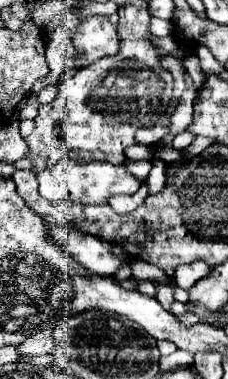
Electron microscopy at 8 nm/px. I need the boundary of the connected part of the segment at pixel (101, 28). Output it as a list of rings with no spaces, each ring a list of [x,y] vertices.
[[[107,16],[83,18],[73,30],[69,30],[69,40],[73,44],[74,56],[87,60],[89,64],[103,56],[115,56],[119,52],[117,32]]]

